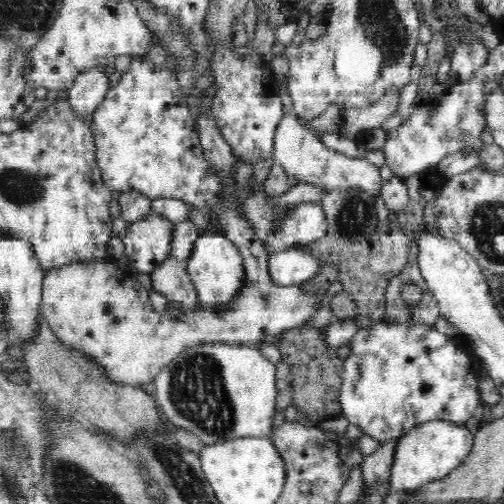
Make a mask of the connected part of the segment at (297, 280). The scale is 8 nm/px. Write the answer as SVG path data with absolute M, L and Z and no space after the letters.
M303 246L274 251L269 256L269 274L280 286L296 286L320 274L323 264Z

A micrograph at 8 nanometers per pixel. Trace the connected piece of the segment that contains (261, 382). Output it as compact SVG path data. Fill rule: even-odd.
M205 343L189 347L153 378L154 396L161 413L171 428L183 428L199 438L205 445L226 442L234 438L271 437L272 424L276 416L276 367L260 353L256 345L236 345L228 343Z

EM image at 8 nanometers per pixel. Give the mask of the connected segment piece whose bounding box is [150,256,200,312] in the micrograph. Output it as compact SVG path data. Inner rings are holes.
M170 256L150 274L150 277L153 289L164 295L168 301L180 302L184 312L200 308L198 293L188 277L186 264L182 261Z

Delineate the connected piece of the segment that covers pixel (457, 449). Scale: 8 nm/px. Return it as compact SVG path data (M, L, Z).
M447 420L422 422L400 437L394 453L389 483L392 490L416 490L438 479L444 479L467 456L474 435L465 426Z

